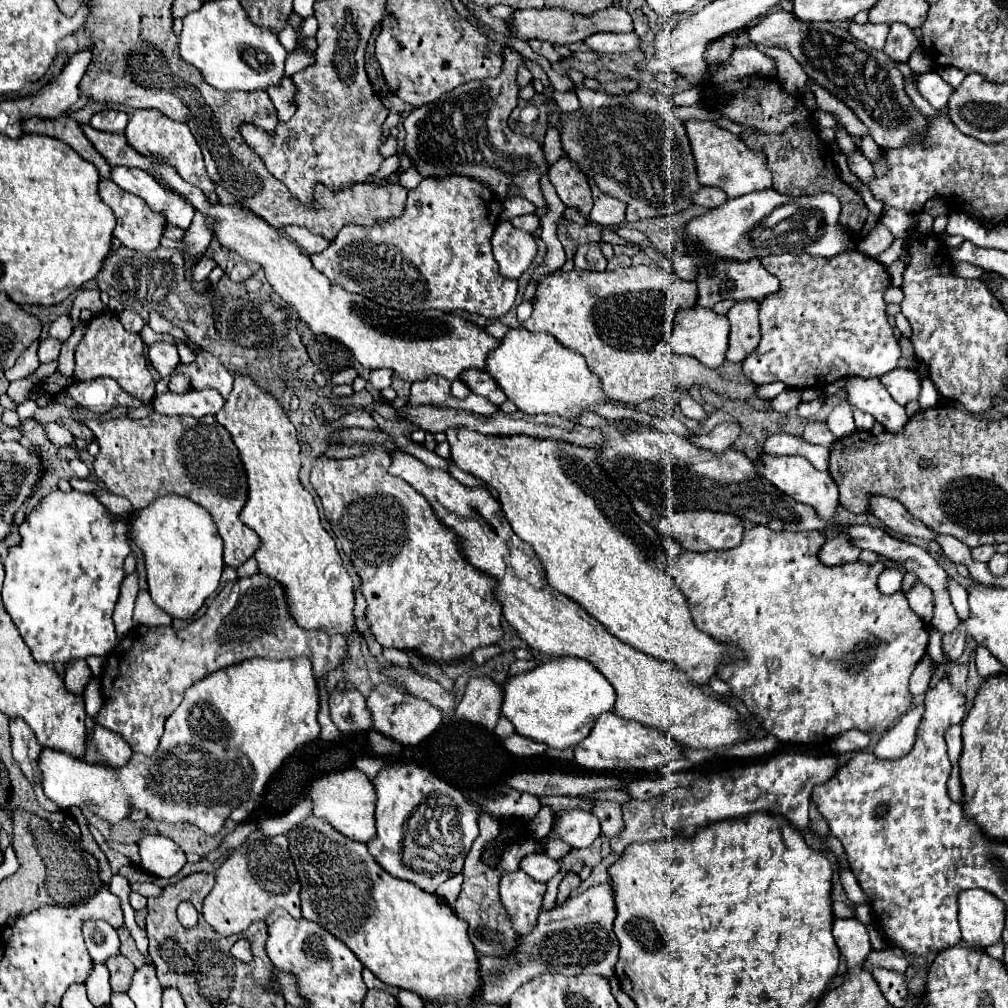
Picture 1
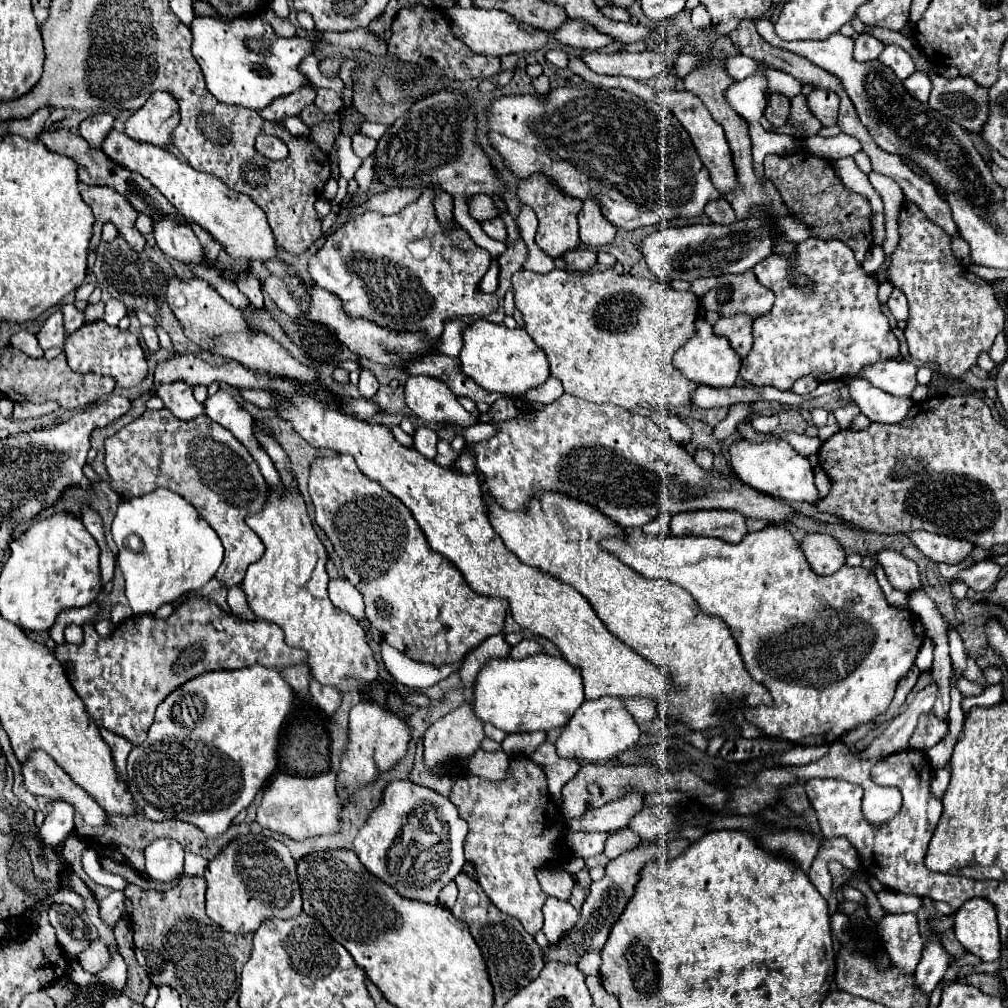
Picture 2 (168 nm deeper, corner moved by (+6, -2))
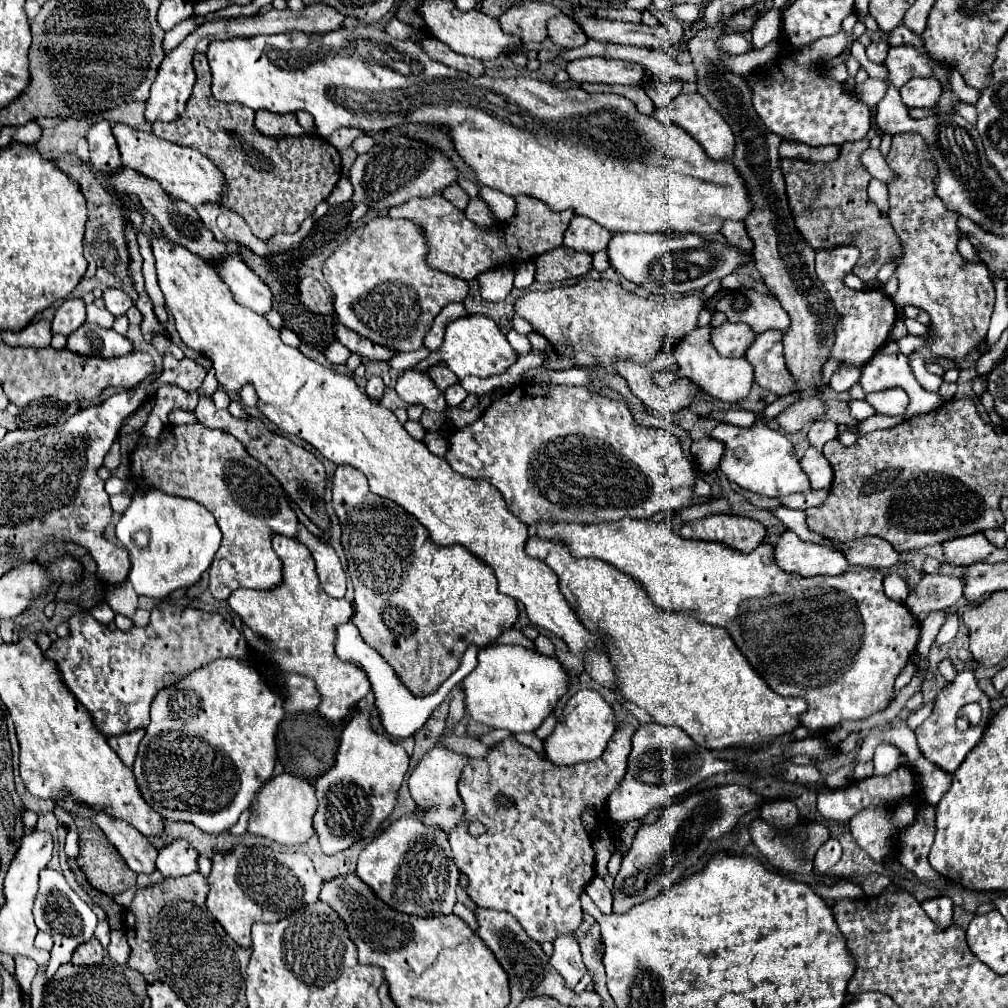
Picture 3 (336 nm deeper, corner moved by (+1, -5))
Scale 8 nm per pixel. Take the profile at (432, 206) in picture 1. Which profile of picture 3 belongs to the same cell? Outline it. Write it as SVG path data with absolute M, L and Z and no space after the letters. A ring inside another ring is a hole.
M376 216L368 224L356 228L342 244L338 244L338 248L322 266L324 278L334 294L334 310L338 314L338 322L356 334L394 350L412 352L422 348L422 342L440 310L450 302L462 302L470 290L466 280L448 276L428 266L426 256L428 242L424 238L424 230L412 220Z

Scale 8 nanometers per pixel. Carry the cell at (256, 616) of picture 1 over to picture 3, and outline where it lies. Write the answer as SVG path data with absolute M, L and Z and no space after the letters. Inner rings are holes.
M160 602L152 610L148 626L132 626L128 632L112 632L88 612L74 614L70 636L56 640L44 654L58 664L64 684L90 710L98 730L104 736L116 736L148 728L150 706L160 690L218 658L246 658L250 646L222 614Z

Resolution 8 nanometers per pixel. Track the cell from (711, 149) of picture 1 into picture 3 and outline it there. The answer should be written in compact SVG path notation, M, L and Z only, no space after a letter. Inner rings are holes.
M690 92L690 94L680 94L676 96L668 106L664 108L654 108L652 112L654 118L658 118L660 122L674 122L680 128L684 128L694 140L700 142L700 146L706 150L706 154L712 160L732 160L735 138L730 126L724 122L724 118L720 118L720 114L716 114L716 110L712 110L708 106L708 102L704 102L704 98L700 98L700 94Z

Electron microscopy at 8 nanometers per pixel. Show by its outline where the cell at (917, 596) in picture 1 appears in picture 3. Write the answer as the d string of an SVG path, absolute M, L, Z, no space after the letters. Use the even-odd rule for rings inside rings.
M862 538L840 546L852 566L882 568L882 566L894 566L900 562L900 554L880 538Z

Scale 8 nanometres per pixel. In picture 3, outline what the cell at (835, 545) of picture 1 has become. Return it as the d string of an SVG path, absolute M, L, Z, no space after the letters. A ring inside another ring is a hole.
M786 530L774 548L776 562L786 572L800 576L840 576L850 566L842 552L822 548L812 542L800 540L792 530Z

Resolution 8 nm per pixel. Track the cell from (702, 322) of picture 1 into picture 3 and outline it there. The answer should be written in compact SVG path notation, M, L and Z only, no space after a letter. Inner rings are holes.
M712 326L696 328L688 338L684 338L684 342L680 342L676 346L674 358L680 366L680 374L694 380L712 398L718 398L718 400L724 400L724 402L740 402L742 398L748 396L750 386L754 382L752 366L744 358L720 356L710 342L710 332L712 332Z

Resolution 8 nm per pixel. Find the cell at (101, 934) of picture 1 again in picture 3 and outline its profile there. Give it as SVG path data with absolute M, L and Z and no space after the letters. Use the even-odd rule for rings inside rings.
M48 868L40 872L40 890L34 902L34 920L38 930L48 932L54 938L54 948L50 952L52 958L44 970L44 982L50 982L50 978L54 976L60 964L70 962L70 956L74 954L74 950L82 942L88 942L94 936L94 930L98 926L98 918L92 912L92 908L68 886L68 882L60 872L52 872Z

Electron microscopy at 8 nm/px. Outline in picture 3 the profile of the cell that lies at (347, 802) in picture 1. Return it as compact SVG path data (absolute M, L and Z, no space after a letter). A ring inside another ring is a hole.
M284 772L280 776L270 778L262 786L254 804L252 804L252 816L248 822L250 834L264 836L284 846L300 846L300 844L306 844L312 836L316 836L314 814L318 810L318 798L312 782ZM254 804L256 804L256 810L254 810Z

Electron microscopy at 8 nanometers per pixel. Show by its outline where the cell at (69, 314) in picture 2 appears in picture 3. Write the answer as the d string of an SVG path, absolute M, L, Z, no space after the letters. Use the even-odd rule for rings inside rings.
M90 304L90 306L86 306L86 322L100 324L102 328L112 328L114 316L106 308L96 308L94 304Z

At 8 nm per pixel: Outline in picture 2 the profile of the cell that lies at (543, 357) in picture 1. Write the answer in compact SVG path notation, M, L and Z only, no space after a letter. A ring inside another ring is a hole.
M475 319L463 331L459 361L463 373L471 377L477 385L487 391L503 393L505 397L519 397L531 387L541 385L549 377L549 361L525 329L507 329L505 325L497 325L487 319Z

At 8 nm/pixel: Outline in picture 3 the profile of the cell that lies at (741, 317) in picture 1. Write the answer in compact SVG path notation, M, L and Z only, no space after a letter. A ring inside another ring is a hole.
M724 322L712 330L712 344L722 356L744 356L756 334L746 324Z

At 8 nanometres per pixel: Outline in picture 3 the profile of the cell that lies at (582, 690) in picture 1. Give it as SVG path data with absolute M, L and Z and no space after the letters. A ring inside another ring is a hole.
M488 646L478 652L478 666L464 678L462 688L472 720L518 734L534 732L558 708L558 702L568 694L570 678L566 668L552 656L520 646Z

